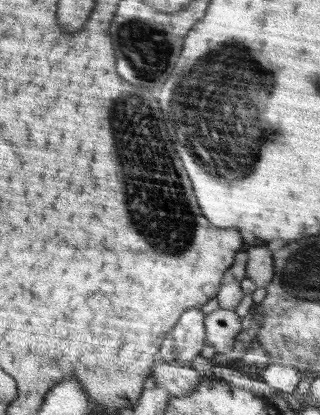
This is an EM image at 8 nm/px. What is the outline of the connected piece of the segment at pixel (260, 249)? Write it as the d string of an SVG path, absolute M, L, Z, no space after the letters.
M257 242L247 249L246 276L256 287L266 287L274 277L273 252L266 244Z

